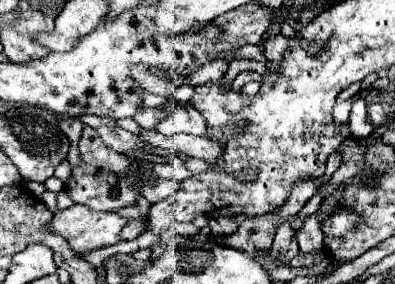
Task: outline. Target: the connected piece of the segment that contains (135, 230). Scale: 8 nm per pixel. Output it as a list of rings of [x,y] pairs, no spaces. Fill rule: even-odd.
[[[141,217],[141,219],[133,219],[131,223],[127,223],[121,231],[121,239],[135,239],[139,237],[143,231],[147,229],[147,219]]]

